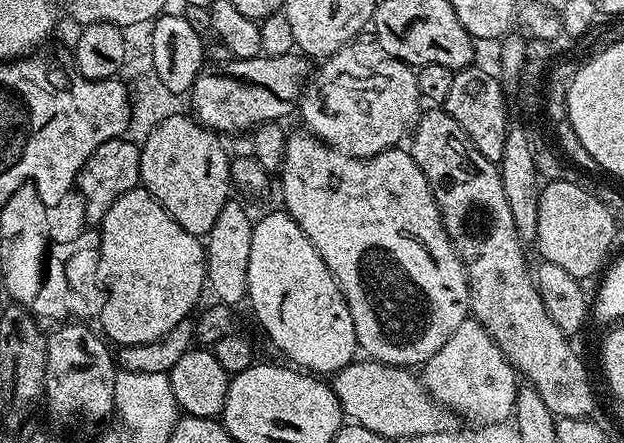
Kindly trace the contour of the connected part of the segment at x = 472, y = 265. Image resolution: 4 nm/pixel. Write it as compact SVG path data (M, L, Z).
M431 108L420 113L417 129L414 131L415 143L409 146L409 153L425 172L429 188L437 200L437 208L441 212L441 220L453 248L458 252L463 267L467 269L467 283L471 286L470 313L493 336L493 340L501 348L501 352L509 360L509 364L545 400L545 404L556 418L586 418L594 415L595 394L591 391L591 378L583 367L581 359L575 355L571 347L572 339L557 324L553 324L553 316L545 310L545 304L535 287L532 267L527 267L525 243L517 232L517 224L513 224L513 211L509 208L509 200L505 200L505 188L499 175L496 163L485 160L477 148L471 146L469 136L465 136L461 124L453 120L446 110Z

